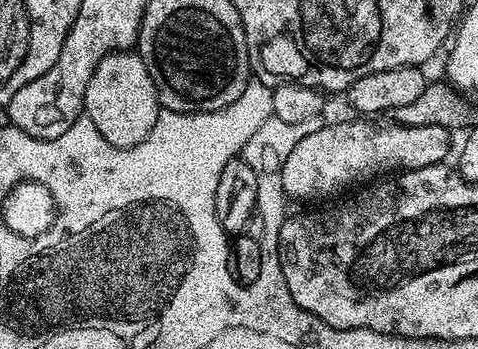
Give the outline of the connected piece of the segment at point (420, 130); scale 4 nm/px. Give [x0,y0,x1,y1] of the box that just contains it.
[283,119,452,201]

